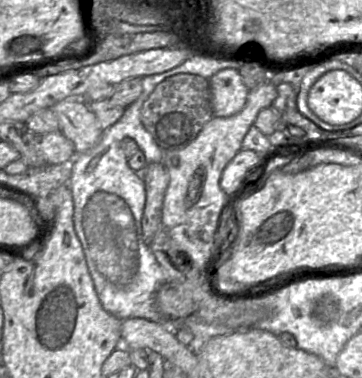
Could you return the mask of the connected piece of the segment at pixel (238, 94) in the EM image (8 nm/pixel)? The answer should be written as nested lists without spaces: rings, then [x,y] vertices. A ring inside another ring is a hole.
[[[233,68],[219,70],[208,80],[213,116],[229,117],[244,108],[249,89],[238,70]]]

